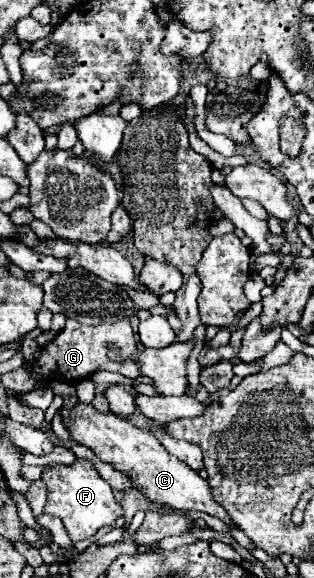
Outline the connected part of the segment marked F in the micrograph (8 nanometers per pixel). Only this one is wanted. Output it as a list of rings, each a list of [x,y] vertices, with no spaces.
[[[76,458],[76,462],[70,466],[58,464],[52,470],[46,470],[42,478],[46,480],[48,486],[48,500],[44,506],[44,514],[58,516],[64,522],[72,542],[90,538],[98,528],[114,524],[114,520],[122,514],[122,506],[114,500],[110,484],[102,480],[94,464],[86,458]]]

